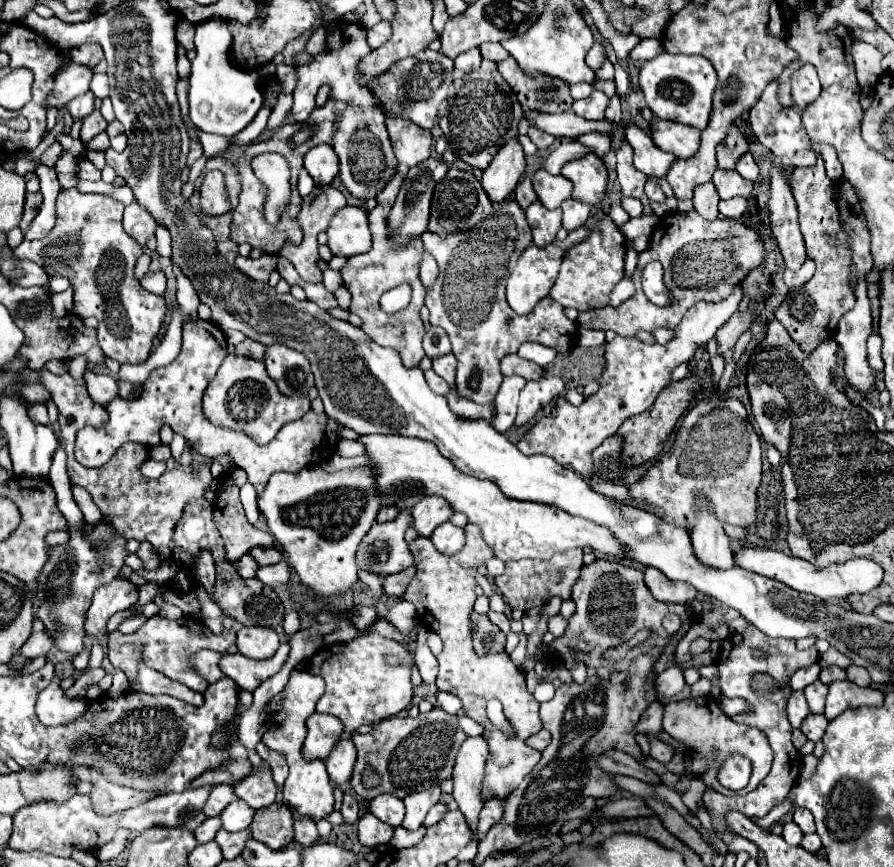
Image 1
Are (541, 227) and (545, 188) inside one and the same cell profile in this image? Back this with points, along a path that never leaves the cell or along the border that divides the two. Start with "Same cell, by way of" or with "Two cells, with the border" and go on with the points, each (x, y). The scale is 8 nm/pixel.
Two cells, with the border (537, 200), (540, 201), (540, 203), (542, 203), (542, 205), (544, 205), (544, 207), (547, 207), (548, 209), (554, 210), (561, 208)

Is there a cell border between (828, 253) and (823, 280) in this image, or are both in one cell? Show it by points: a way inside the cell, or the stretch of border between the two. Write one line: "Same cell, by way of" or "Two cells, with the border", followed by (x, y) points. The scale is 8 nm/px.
Same cell, by way of (819, 276)

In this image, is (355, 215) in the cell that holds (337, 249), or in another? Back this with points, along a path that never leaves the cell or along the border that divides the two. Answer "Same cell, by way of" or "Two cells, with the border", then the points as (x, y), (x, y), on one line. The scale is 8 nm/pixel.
Same cell, by way of (342, 232)

